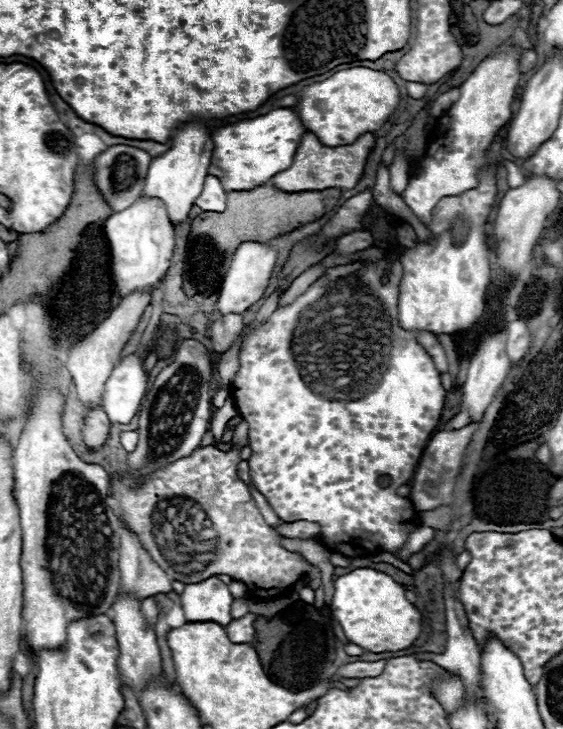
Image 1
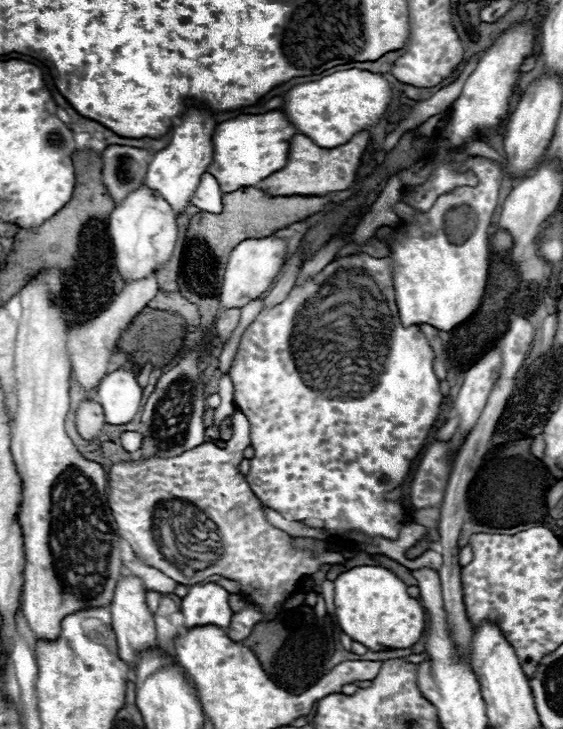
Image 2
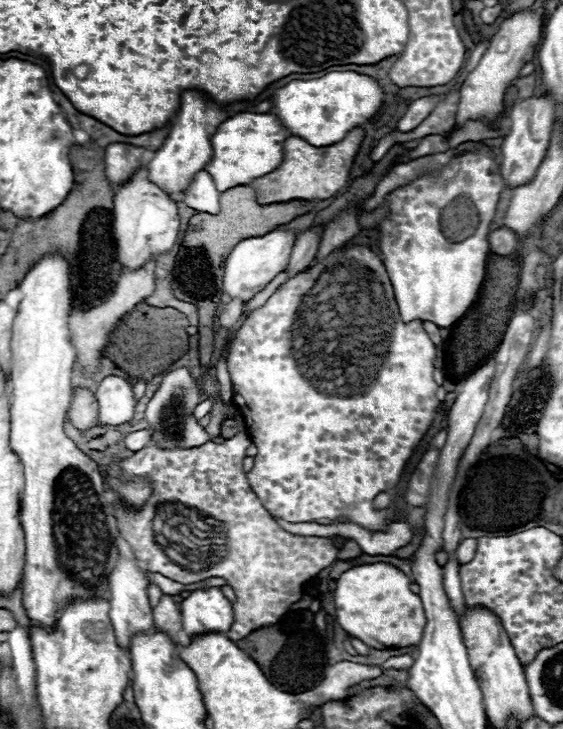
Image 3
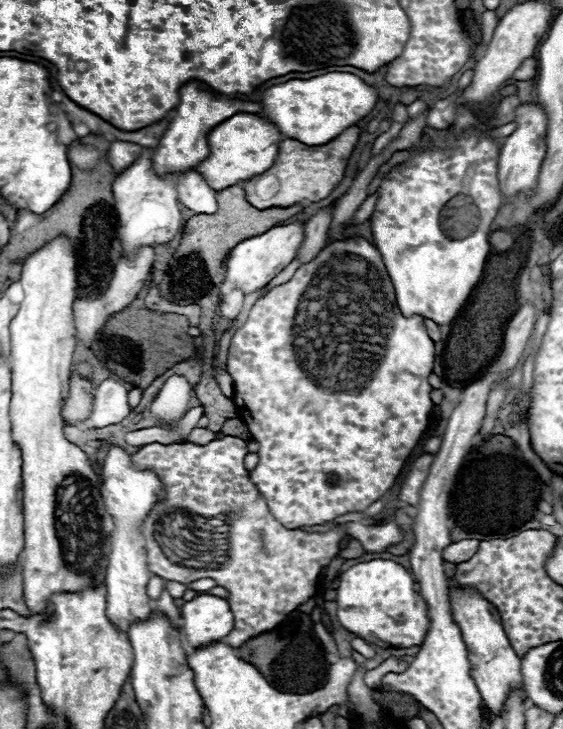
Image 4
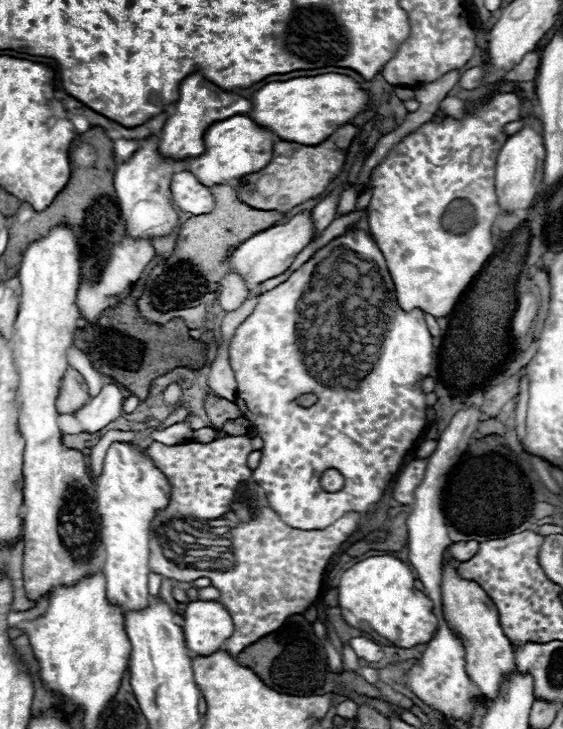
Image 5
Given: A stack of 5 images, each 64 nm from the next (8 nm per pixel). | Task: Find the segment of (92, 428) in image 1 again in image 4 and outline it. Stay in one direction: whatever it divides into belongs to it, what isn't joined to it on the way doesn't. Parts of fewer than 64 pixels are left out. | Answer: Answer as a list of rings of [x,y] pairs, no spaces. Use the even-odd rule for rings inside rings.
[[[72,374],[68,398],[62,406],[62,416],[66,420],[84,422],[84,418],[88,418],[88,410],[92,410],[92,398],[94,398],[92,384],[86,382],[82,376]]]

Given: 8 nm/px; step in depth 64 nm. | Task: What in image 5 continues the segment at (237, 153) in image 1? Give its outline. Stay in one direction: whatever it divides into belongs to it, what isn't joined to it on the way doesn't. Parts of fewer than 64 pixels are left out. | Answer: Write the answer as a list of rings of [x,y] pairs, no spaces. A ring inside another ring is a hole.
[[[236,114],[226,120],[214,122],[204,134],[206,152],[196,158],[180,160],[182,170],[192,172],[200,184],[214,186],[214,184],[228,184],[232,178],[240,178],[240,174],[252,174],[252,170],[260,170],[268,158],[272,158],[272,142],[276,136],[270,130],[256,126],[248,116]]]

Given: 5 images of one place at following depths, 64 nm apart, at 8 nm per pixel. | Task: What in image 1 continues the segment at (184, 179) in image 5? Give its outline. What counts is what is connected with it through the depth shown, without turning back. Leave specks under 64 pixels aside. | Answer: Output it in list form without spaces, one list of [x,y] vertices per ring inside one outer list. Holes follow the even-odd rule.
[[[210,174],[206,176],[202,192],[194,204],[200,206],[204,212],[224,212],[226,192],[224,192],[224,188],[216,176],[210,176]]]

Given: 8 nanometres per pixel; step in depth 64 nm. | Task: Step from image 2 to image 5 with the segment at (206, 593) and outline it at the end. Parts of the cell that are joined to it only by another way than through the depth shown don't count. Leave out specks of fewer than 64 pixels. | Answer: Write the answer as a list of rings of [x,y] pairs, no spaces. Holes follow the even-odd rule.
[[[196,600],[184,610],[184,636],[192,656],[208,656],[224,646],[232,636],[230,614],[216,600]]]

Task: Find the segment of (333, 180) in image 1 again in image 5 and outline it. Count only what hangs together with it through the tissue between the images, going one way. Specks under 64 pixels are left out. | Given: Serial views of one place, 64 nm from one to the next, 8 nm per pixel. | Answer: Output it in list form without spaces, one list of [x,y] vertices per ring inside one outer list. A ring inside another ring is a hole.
[[[344,124],[318,146],[302,146],[296,142],[278,140],[272,146],[272,160],[262,170],[236,178],[230,182],[230,186],[236,190],[238,198],[250,208],[288,212],[300,202],[322,196],[326,192],[328,182],[332,182],[342,170],[344,154],[354,136],[356,136],[356,128],[352,124]]]

